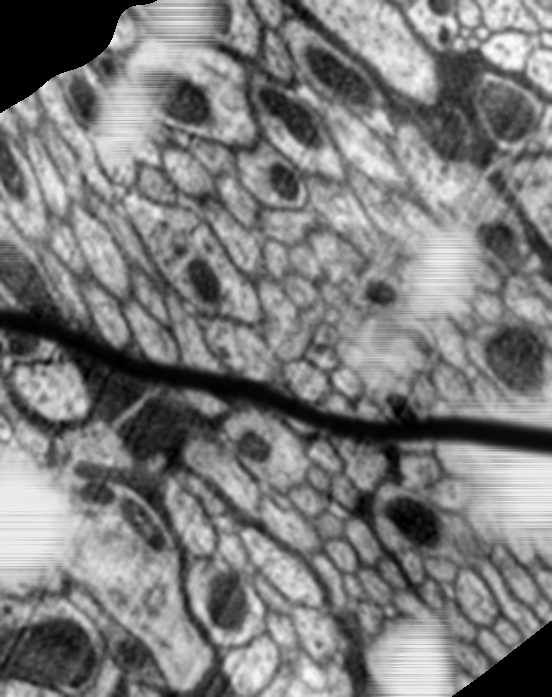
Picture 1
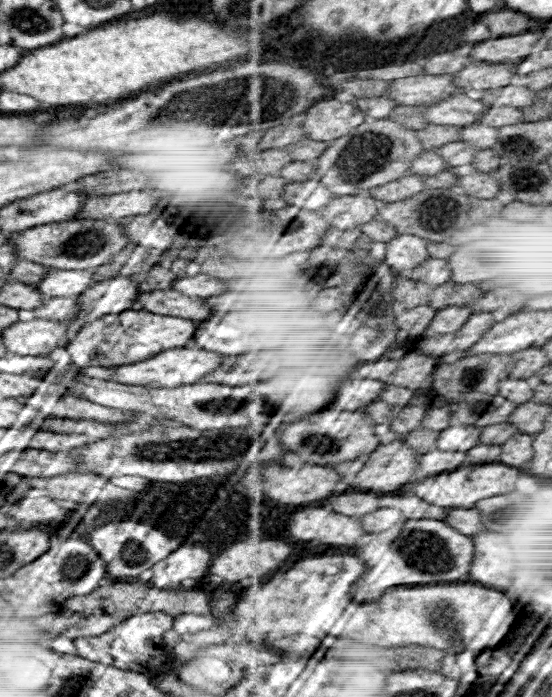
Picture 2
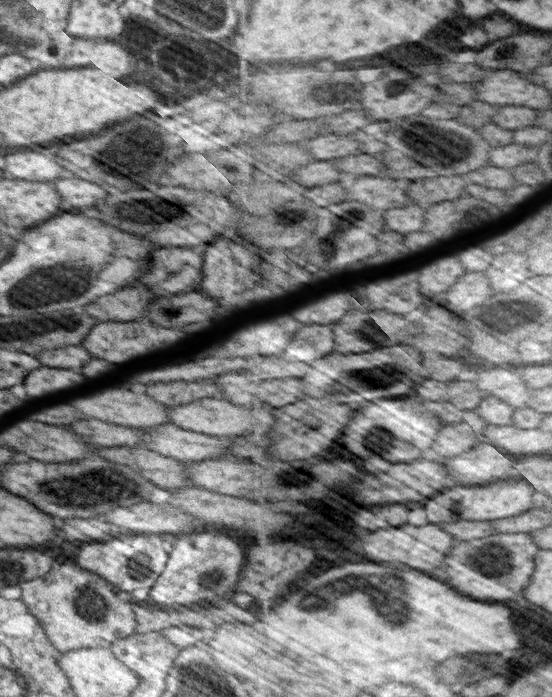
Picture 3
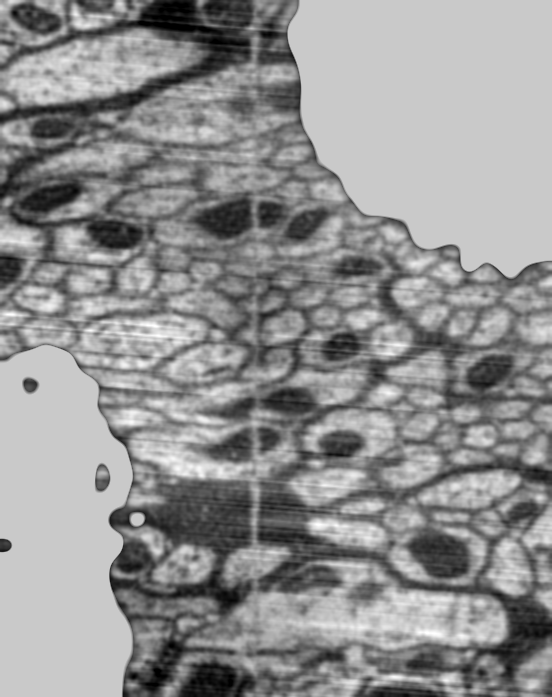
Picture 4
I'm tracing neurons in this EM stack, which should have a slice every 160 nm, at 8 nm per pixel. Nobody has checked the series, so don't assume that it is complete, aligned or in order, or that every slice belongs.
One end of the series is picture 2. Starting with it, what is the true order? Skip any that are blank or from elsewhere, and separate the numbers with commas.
2, 4, 1, 3

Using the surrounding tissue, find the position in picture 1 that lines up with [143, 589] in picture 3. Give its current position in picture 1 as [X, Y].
[3, 357]

